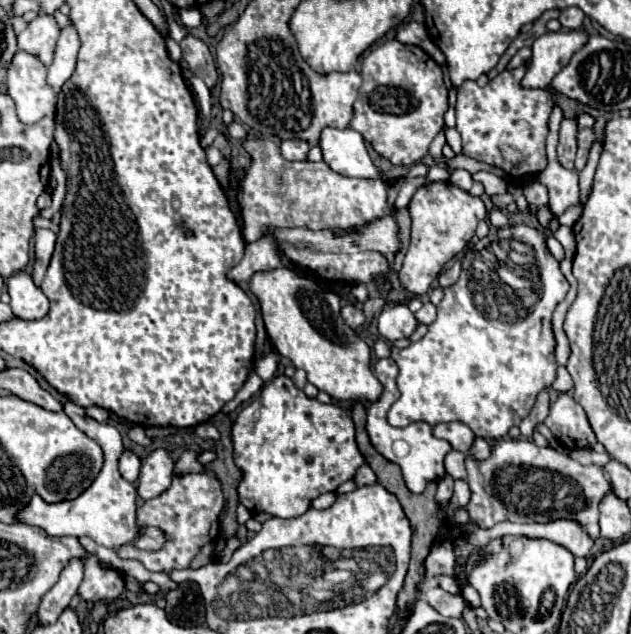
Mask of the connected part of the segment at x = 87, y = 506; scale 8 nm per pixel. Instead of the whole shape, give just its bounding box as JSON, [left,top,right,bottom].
[16,401,164,549]

